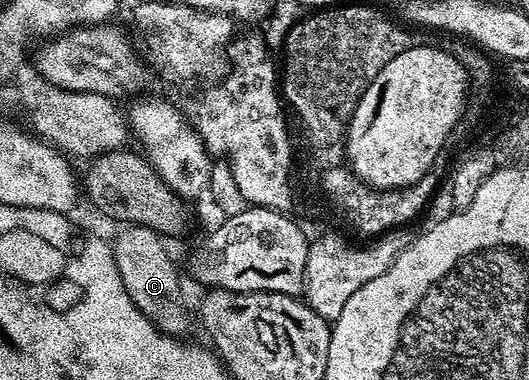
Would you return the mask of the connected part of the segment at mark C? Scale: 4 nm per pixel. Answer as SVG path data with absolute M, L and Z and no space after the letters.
M144 225L120 228L113 242L113 252L121 283L129 291L129 299L162 333L183 335L187 329L187 309L179 298L179 273L167 254L168 242Z

